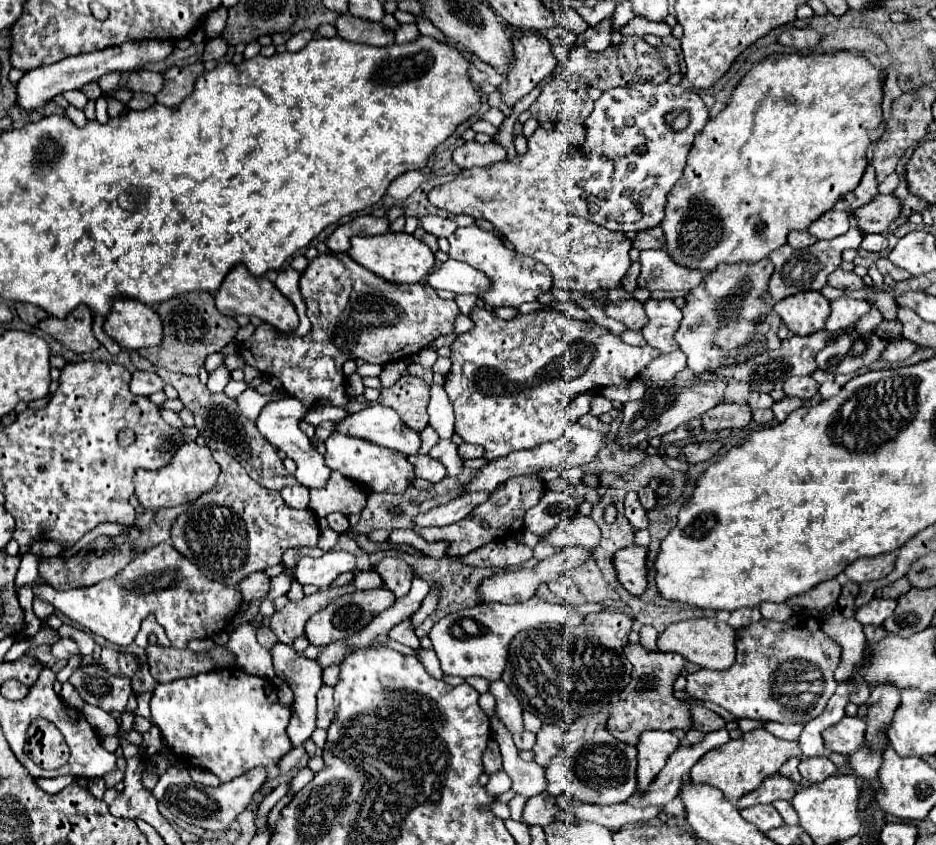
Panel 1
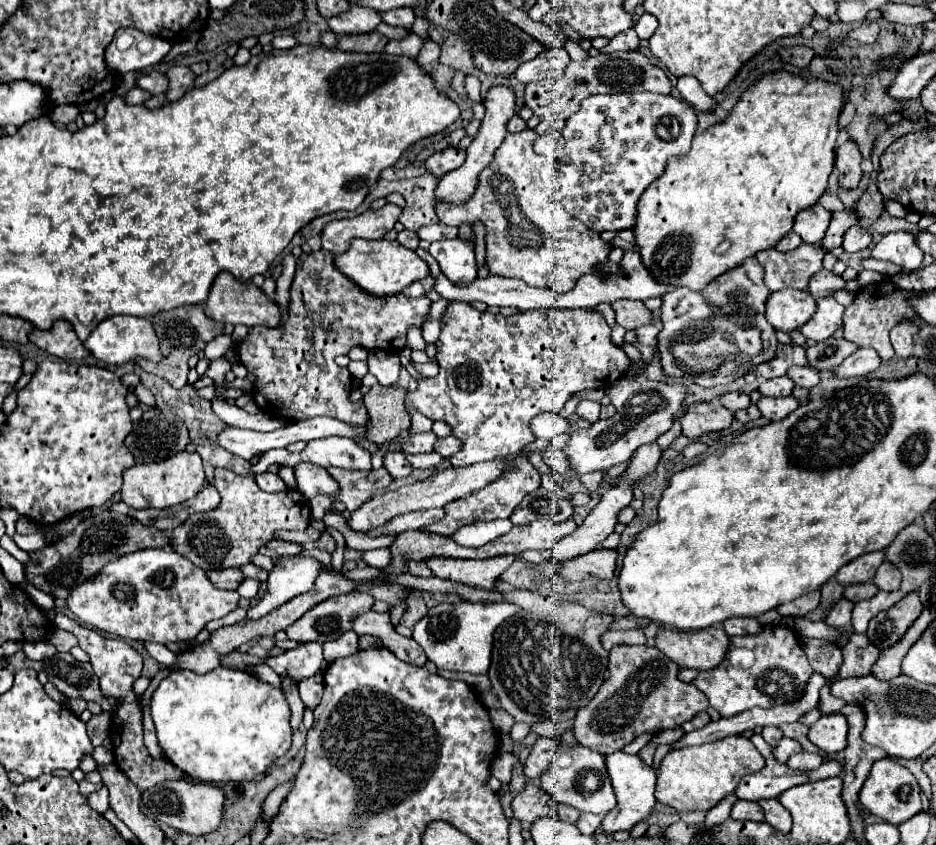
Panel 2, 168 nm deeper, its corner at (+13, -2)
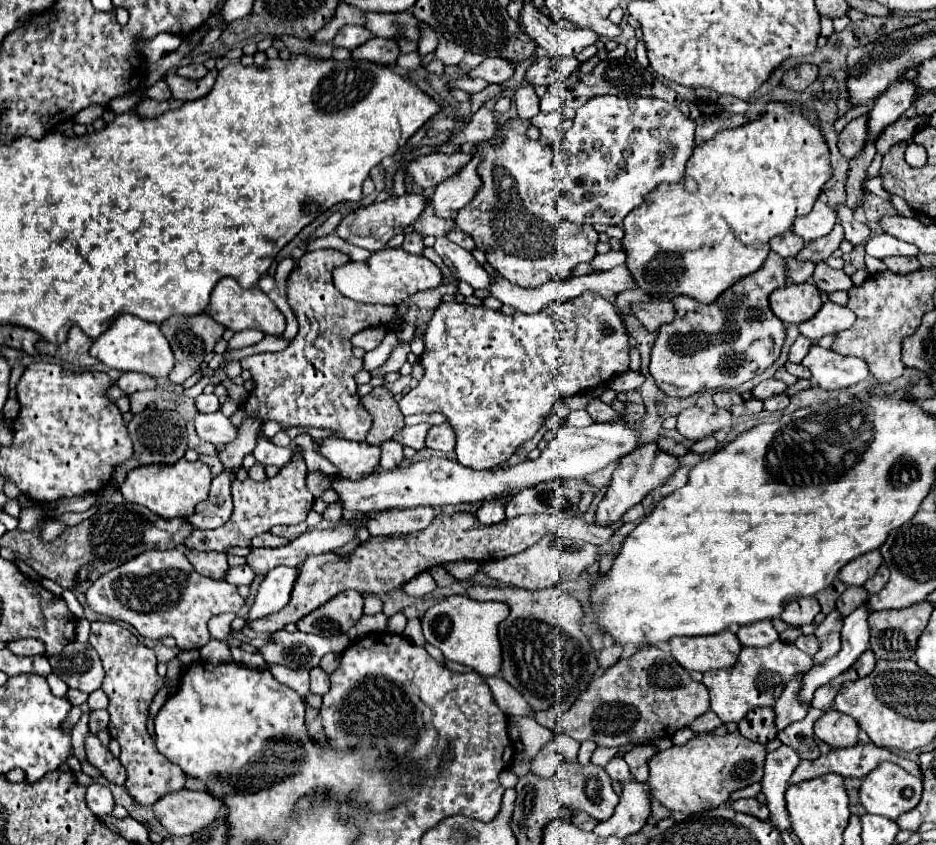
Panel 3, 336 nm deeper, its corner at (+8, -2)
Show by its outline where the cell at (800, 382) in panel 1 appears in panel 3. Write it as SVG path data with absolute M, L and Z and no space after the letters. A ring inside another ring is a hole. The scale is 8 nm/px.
M771 378L771 380L765 380L765 382L757 384L751 392L753 392L753 396L755 396L755 398L765 400L765 398L771 398L771 396L777 396L777 394L785 392L785 388L787 388L787 386L785 386L785 382L777 380L777 378Z

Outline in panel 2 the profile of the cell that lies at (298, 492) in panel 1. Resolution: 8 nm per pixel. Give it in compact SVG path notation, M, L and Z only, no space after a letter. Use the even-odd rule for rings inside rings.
M264 472L264 474L256 474L256 484L260 486L260 490L264 492L282 492L288 486L282 482L282 478L278 474L272 472Z

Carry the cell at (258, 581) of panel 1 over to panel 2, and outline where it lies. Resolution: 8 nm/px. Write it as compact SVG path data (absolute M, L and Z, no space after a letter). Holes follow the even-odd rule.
M208 570L208 580L216 588L236 590L240 586L240 582L244 580L244 576L240 570Z

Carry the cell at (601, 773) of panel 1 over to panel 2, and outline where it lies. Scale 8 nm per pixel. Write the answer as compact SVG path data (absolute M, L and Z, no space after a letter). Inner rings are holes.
M566 730L562 736L564 744L558 748L556 758L552 760L550 768L542 774L542 788L558 802L558 804L570 804L578 808L580 812L592 812L592 814L608 814L616 806L616 796L612 790L612 784L608 780L608 772L604 766L604 756L584 748L574 742L572 730ZM570 744L576 744L576 748L570 750Z

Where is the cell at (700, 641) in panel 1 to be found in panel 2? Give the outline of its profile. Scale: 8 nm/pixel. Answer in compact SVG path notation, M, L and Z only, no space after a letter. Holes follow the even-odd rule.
M720 624L700 632L678 632L662 628L656 636L656 648L680 668L710 670L716 668L726 652L730 638Z

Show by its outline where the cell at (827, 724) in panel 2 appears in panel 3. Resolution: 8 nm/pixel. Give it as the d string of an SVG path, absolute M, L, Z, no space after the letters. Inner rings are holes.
M829 710L815 722L815 736L831 748L849 748L859 744L859 726L847 714Z

